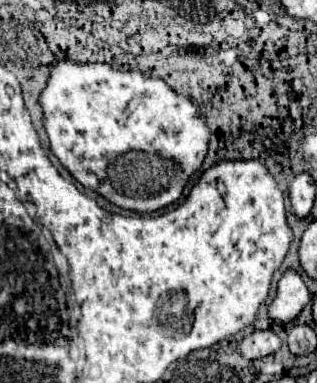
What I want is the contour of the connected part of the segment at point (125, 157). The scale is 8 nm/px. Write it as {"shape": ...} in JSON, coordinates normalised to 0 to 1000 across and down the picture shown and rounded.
{"shape":[[[199,154],[161,180],[148,227],[123,248],[123,274],[136,285],[155,384],[186,426],[262,488],[293,493],[401,551],[476,556],[558,525],[596,462],[653,410],[666,337],[628,279],[584,248],[552,243],[514,206],[464,201],[432,180],[388,185],[344,164],[237,164],[230,154]]]}

